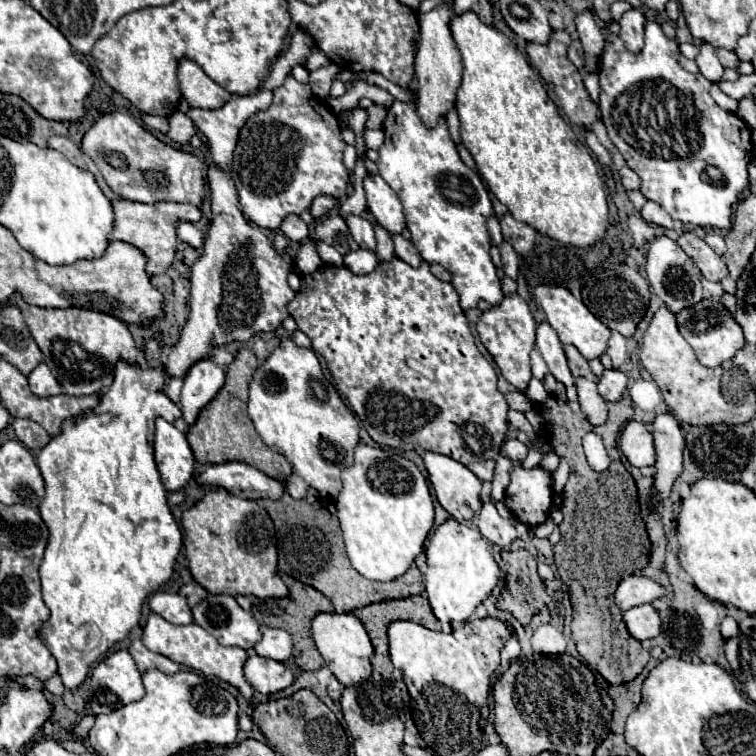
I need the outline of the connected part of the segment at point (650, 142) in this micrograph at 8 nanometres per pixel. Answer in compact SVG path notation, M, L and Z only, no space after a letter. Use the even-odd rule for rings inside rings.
M647 22L645 48L639 54L627 52L621 38L617 34L611 34L601 56L599 84L601 120L615 148L623 152L623 158L637 160L637 168L631 170L641 178L641 194L647 200L657 202L673 220L701 228L729 230L733 204L749 184L747 164L753 158L751 128L737 114L725 112L715 104L709 94L711 82L707 78L703 78L701 74L689 74L679 66L679 44L667 38L657 22ZM665 82L693 98L695 108L701 112L699 132L703 134L703 144L699 152L689 154L687 158L679 158L671 148L665 146L663 130L657 122L655 104L661 102L661 88ZM619 94L631 96L627 114L621 114L617 110L615 98ZM709 166L715 166L723 174L723 178L713 180L707 174Z

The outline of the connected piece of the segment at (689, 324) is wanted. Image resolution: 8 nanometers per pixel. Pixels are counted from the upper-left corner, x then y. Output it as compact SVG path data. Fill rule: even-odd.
M701 300L689 308L683 308L677 314L677 322L679 322L679 332L693 346L703 366L721 366L725 360L731 360L737 350L745 346L745 336L741 326L735 322L731 312L721 302Z

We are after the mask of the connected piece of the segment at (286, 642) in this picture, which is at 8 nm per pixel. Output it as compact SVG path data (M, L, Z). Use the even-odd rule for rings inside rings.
M261 626L263 638L255 644L255 652L259 656L277 660L277 662L287 662L293 654L293 638L279 628L267 628Z

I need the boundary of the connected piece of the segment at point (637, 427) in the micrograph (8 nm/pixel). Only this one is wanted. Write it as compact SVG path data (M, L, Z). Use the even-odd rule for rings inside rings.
M629 420L621 438L619 438L619 448L629 460L629 464L641 468L641 466L651 466L655 462L655 446L653 446L653 436L645 428L645 424Z

